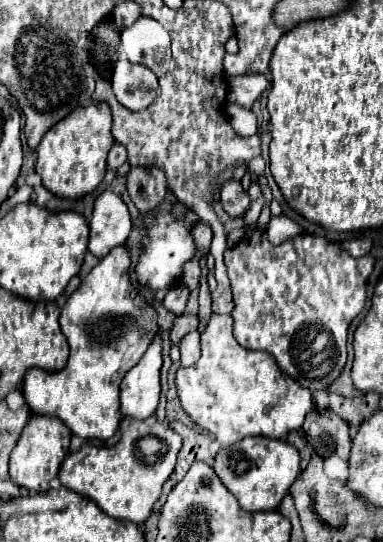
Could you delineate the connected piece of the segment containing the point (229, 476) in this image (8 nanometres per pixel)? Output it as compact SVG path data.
M244 438L230 448L222 448L214 460L214 472L220 476L222 484L232 492L240 508L256 510L276 510L288 488L300 474L298 450L282 440L270 438Z

